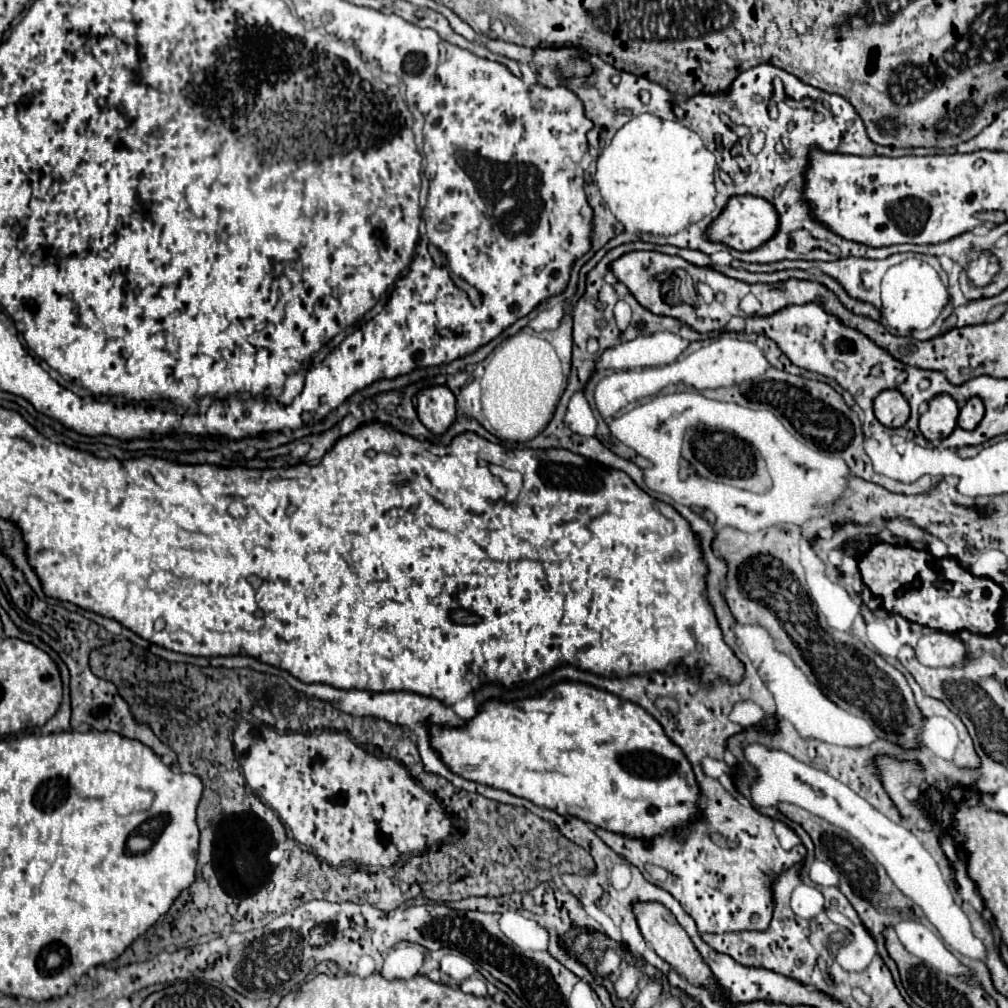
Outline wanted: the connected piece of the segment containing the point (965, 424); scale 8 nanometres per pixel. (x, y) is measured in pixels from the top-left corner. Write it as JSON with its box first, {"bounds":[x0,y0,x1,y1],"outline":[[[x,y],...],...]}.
{"bounds":[958,396,984,430],"outline":[[[974,396],[962,406],[958,416],[958,426],[964,430],[974,430],[982,418],[984,418],[984,404],[980,398]]]}

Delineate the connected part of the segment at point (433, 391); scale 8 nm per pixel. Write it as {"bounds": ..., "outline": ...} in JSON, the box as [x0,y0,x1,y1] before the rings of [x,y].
{"bounds":[416,386,456,434],"outline":[[[426,386],[416,394],[416,412],[434,434],[446,432],[456,416],[456,400],[446,386]]]}

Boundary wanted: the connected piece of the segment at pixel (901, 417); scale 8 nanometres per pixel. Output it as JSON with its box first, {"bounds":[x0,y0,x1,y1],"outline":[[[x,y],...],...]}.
{"bounds":[874,390,910,428],"outline":[[[882,390],[874,398],[874,414],[884,426],[898,428],[908,420],[910,406],[908,406],[906,398],[902,396],[902,392],[898,392],[898,390]]]}

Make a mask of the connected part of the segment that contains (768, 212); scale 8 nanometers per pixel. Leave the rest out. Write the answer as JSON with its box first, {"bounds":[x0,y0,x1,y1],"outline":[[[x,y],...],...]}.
{"bounds":[706,196,778,250],"outline":[[[732,196],[726,204],[726,208],[718,214],[716,220],[712,220],[712,224],[706,230],[706,236],[710,242],[720,242],[726,244],[734,250],[754,250],[760,244],[764,244],[768,238],[774,236],[778,228],[778,214],[774,212],[774,206],[768,204],[766,200],[758,198],[758,196]]]}

